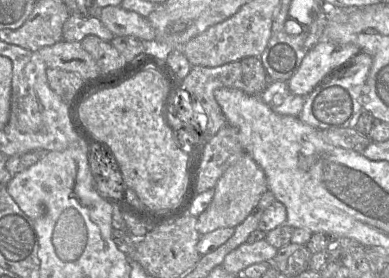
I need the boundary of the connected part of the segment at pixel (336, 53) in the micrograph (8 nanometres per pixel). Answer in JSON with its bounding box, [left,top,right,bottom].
[287,41,360,97]

